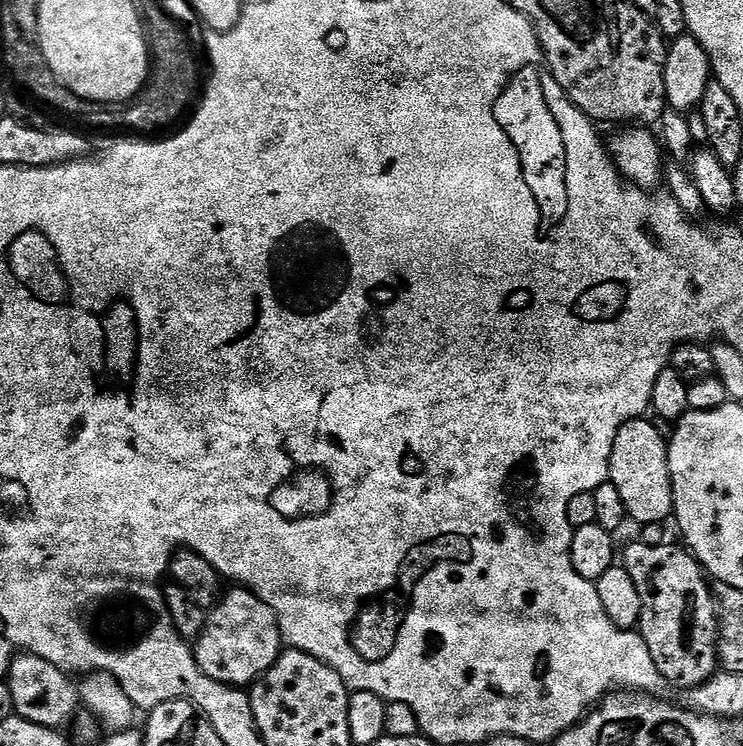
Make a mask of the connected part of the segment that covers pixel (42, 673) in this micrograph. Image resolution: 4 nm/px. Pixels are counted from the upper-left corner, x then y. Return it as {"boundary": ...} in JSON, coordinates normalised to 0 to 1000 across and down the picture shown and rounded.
{"boundary":[[[36,877],[17,879],[16,890],[11,894],[8,916],[13,925],[17,956],[51,973],[85,977],[85,971],[96,972],[98,969],[100,961],[104,958],[102,949],[109,948],[106,925],[98,908],[78,893],[50,879]]]}

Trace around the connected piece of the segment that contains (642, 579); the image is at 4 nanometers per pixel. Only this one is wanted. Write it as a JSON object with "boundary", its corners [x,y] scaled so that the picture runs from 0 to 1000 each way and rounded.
{"boundary":[[[855,727],[838,736],[837,759],[859,786],[864,823],[859,846],[891,903],[895,918],[919,925],[939,922],[966,901],[966,854],[969,832],[964,824],[964,802],[950,768],[937,747],[919,732],[908,735],[895,727],[883,735]]]}

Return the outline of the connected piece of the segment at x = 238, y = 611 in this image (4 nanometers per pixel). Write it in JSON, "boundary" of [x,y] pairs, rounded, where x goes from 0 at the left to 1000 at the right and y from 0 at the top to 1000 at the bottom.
{"boundary":[[[312,786],[279,822],[272,850],[261,859],[261,878],[269,901],[296,917],[332,924],[369,893],[380,873],[374,828],[353,802],[332,788]]]}

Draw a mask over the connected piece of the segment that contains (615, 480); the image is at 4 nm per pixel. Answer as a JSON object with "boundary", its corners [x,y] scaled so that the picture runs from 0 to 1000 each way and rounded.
{"boundary":[[[872,560],[849,563],[832,576],[826,587],[826,603],[821,609],[821,630],[818,631],[820,645],[837,666],[837,678],[847,698],[857,697],[857,704],[894,702],[906,690],[904,647],[902,646],[902,625],[899,623],[899,590],[872,564]]]}

